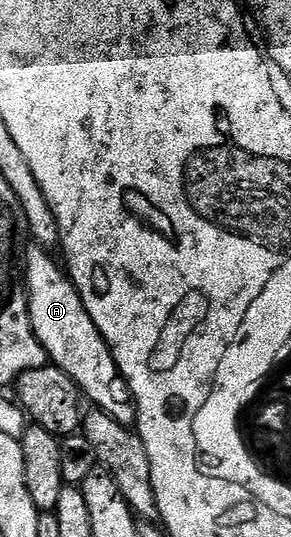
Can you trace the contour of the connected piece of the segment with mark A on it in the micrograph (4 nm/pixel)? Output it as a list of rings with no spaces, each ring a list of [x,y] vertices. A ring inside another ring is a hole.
[[[32,247],[24,257],[22,276],[28,288],[30,323],[34,327],[34,335],[47,351],[49,362],[66,371],[66,375],[70,375],[81,394],[95,408],[110,415],[110,419],[118,419],[118,423],[135,426],[138,405],[132,396],[132,386],[116,365],[116,354],[108,346],[100,327],[94,323],[92,310],[84,306],[82,294],[72,284],[61,262],[52,257],[55,256],[49,250],[39,247]]]

